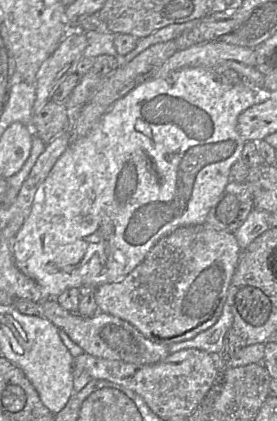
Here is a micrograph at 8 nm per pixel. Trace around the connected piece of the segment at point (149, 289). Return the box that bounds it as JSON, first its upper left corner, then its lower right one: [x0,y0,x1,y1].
[96,223,241,345]

